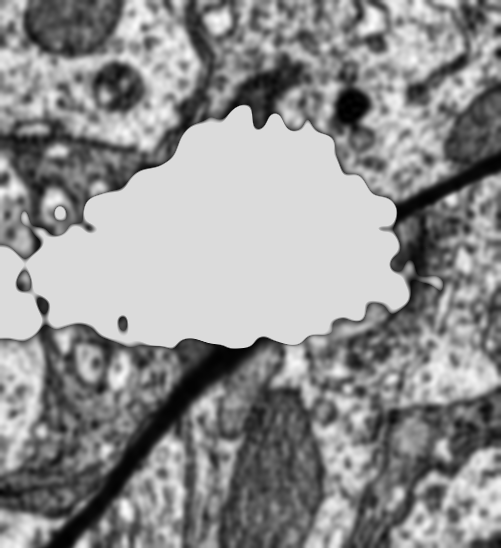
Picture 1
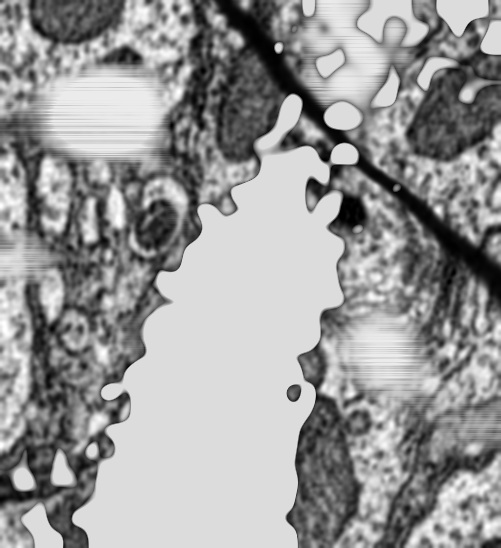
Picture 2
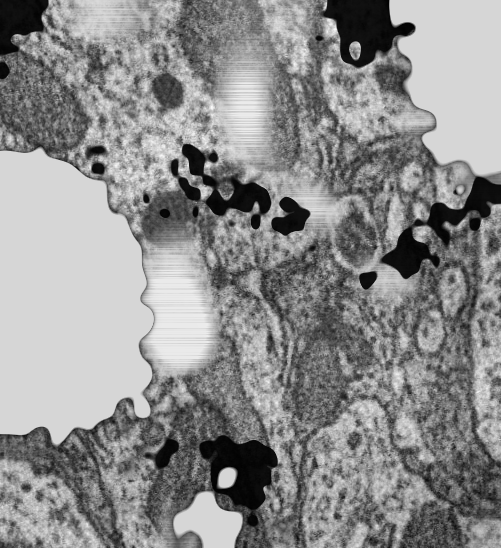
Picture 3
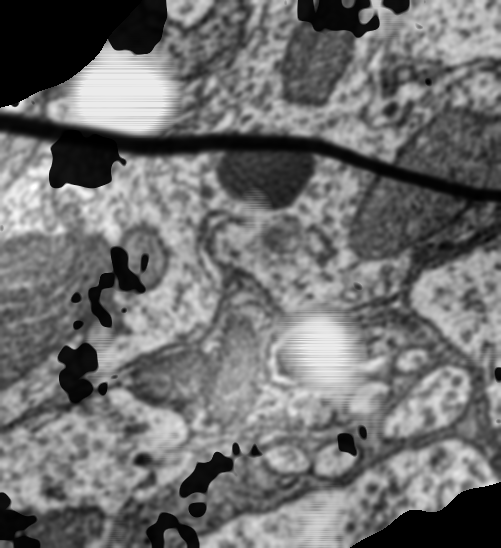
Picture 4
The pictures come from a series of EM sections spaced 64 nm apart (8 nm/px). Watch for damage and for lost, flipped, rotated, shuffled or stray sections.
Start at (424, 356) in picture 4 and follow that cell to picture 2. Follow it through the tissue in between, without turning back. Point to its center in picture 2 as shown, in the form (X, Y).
(98, 170)

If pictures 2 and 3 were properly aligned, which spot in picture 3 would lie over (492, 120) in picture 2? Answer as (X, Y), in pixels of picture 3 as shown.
(0, 113)

